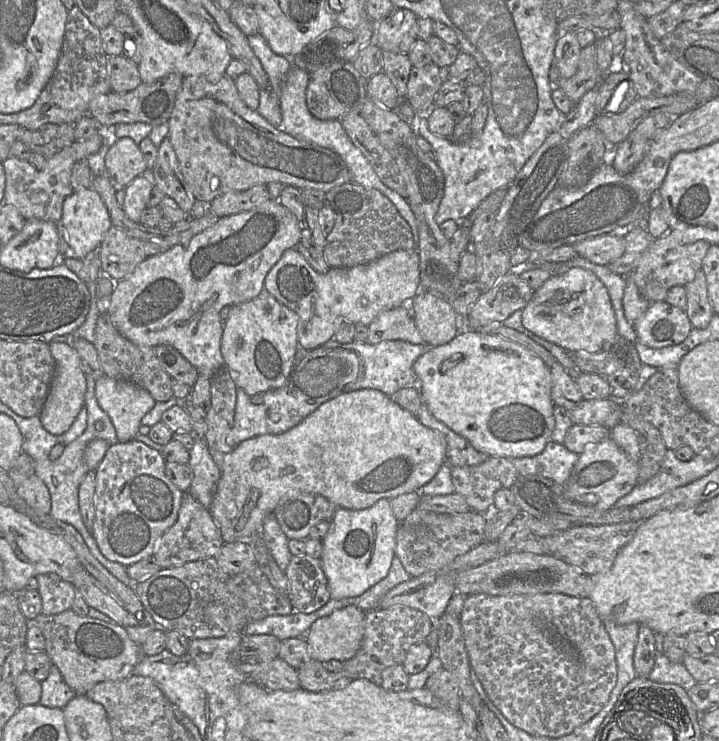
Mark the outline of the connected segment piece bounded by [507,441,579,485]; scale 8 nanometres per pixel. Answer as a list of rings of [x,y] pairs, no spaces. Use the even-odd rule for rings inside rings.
[[[550,441],[546,444],[544,450],[535,456],[507,459],[510,459],[520,476],[541,476],[551,479],[559,485],[564,485],[569,479],[578,458],[579,454],[569,451],[563,444]]]

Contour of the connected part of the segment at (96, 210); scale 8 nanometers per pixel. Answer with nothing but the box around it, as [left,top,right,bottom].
[61,187,112,259]

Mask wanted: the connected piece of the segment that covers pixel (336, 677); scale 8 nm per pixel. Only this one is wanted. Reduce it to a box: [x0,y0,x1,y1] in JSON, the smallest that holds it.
[298,659,352,692]

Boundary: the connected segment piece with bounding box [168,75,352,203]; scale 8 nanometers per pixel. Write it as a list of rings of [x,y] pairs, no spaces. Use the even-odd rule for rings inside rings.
[[[227,75],[217,83],[210,83],[202,76],[184,77],[168,125],[168,138],[181,172],[199,201],[211,203],[225,193],[274,182],[325,193],[352,182],[348,167],[337,153],[297,140],[273,127],[246,106],[234,80]]]

